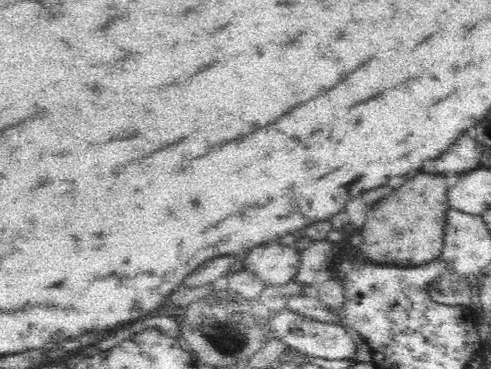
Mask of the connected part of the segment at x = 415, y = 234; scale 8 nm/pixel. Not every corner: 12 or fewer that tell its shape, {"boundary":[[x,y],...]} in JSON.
{"boundary":[[418,174],[370,210],[366,261],[440,258],[452,177]]}

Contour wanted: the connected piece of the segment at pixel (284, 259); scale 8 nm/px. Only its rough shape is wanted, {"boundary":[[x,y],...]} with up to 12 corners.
{"boundary":[[274,240],[242,255],[240,267],[265,287],[293,280],[294,245]]}

